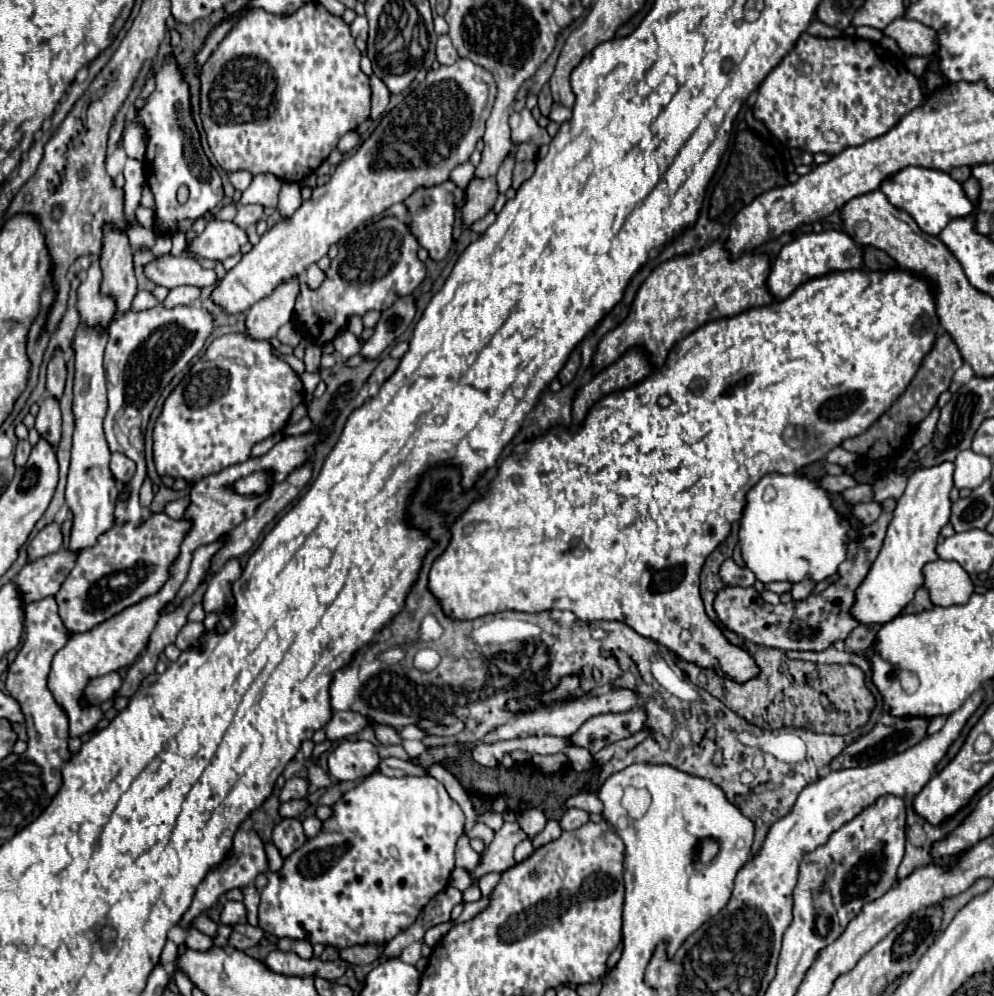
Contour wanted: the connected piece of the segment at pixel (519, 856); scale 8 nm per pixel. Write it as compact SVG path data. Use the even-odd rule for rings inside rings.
M523 840L523 842L519 842L517 844L517 848L515 848L515 860L517 862L521 862L521 860L525 860L525 858L529 858L531 854L533 854L533 844L531 844L531 840Z

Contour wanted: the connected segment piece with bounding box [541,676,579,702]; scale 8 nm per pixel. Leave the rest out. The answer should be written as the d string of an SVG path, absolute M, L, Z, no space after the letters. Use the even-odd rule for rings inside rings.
M565 676L559 686L549 692L549 694L543 694L541 700L543 702L553 702L553 700L559 700L563 696L571 696L571 694L577 694L579 692L579 676Z

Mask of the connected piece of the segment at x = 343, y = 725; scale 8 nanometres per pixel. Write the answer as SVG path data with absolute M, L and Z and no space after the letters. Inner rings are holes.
M351 710L349 712L333 712L333 718L325 726L325 732L327 732L327 738L331 742L335 742L335 740L343 740L351 734L361 732L365 726L367 726L367 720L357 712L351 712Z

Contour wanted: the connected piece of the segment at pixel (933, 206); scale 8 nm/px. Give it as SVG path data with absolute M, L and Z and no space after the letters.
M907 166L895 174L891 174L891 178L887 178L879 190L889 198L889 202L899 208L905 210L915 222L917 226L931 234L931 236L939 236L941 230L955 218L963 218L969 216L973 212L973 204L971 200L965 196L961 184L957 180L953 180L947 172L941 170L933 170L933 168L923 168L923 166Z

